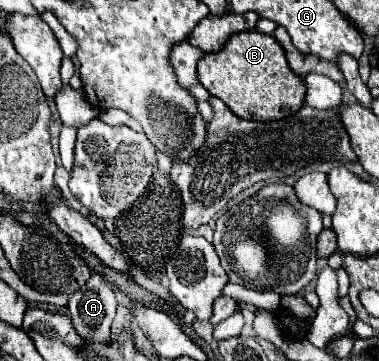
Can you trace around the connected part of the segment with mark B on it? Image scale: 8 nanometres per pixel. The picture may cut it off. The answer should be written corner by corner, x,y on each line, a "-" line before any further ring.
260,31
232,35
218,53
206,53
198,63
198,79
242,119
278,121
304,105
304,79
290,69
282,45

